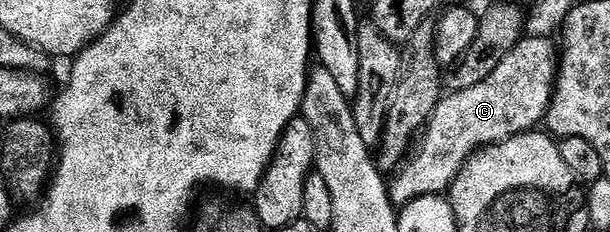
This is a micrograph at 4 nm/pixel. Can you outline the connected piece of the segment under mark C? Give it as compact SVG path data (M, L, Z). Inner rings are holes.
M524 36L489 76L467 89L448 92L441 99L422 132L417 153L402 166L404 169L396 179L388 180L389 199L394 206L405 206L419 196L448 192L474 152L532 131L546 120L560 66L560 50L555 41L551 37Z

